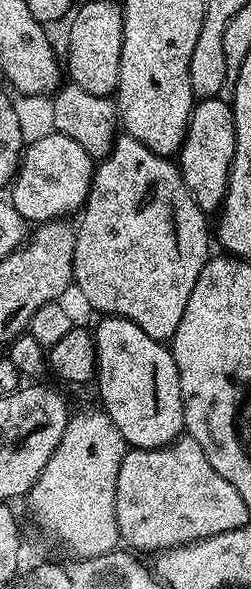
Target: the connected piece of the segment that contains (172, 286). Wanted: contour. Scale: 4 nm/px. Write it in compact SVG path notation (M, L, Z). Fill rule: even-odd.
M118 133L116 140L113 141L112 152L96 163L93 183L89 189L89 199L85 202L80 218L81 226L79 222L76 227L77 239L75 240L75 260L73 261L75 290L85 297L85 302L91 309L98 310L98 315L126 318L131 320L131 324L139 324L139 328L143 328L143 332L147 332L147 336L151 336L155 341L168 343L175 336L175 328L179 328L179 320L183 320L183 311L187 308L187 299L191 296L191 288L195 288L195 280L199 280L199 272L203 272L206 262L211 257L211 251L209 251L211 226L210 223L209 226L205 223L206 211L201 210L199 204L195 204L195 200L191 200L191 192L187 192L187 188L183 184L180 165L176 161L151 152L151 148L147 148L147 144L139 144L139 140L135 140L129 134Z

